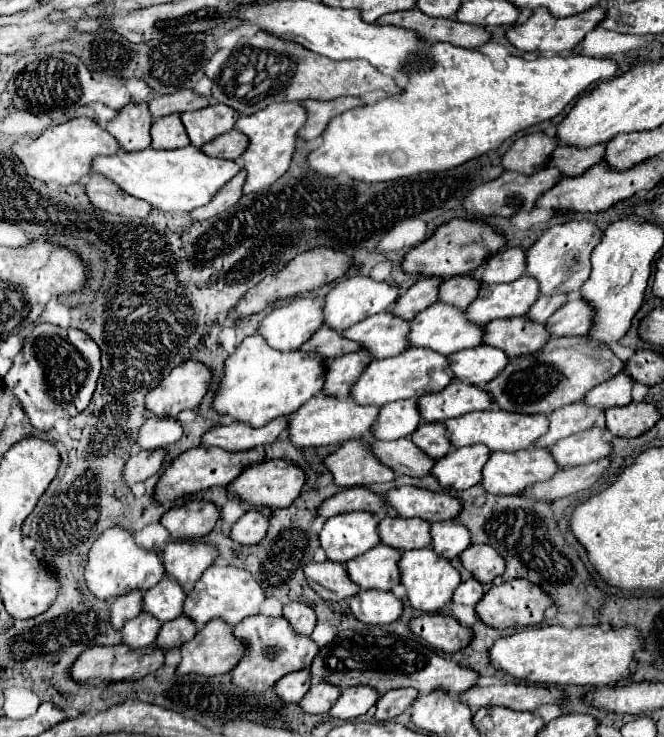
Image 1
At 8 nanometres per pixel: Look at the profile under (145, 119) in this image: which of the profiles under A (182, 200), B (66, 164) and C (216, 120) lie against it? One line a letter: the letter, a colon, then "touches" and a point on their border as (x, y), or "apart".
A: touches (136, 150)
B: touches (114, 137)
C: apart

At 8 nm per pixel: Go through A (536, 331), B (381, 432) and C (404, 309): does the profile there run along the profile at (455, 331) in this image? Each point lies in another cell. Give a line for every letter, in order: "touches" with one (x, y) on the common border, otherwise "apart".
A: touches (482, 336)
B: apart
C: touches (422, 310)

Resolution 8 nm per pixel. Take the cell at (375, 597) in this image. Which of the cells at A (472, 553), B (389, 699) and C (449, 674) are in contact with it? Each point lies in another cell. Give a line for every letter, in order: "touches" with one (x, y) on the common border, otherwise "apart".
A: apart
B: apart
C: touches (374, 625)

